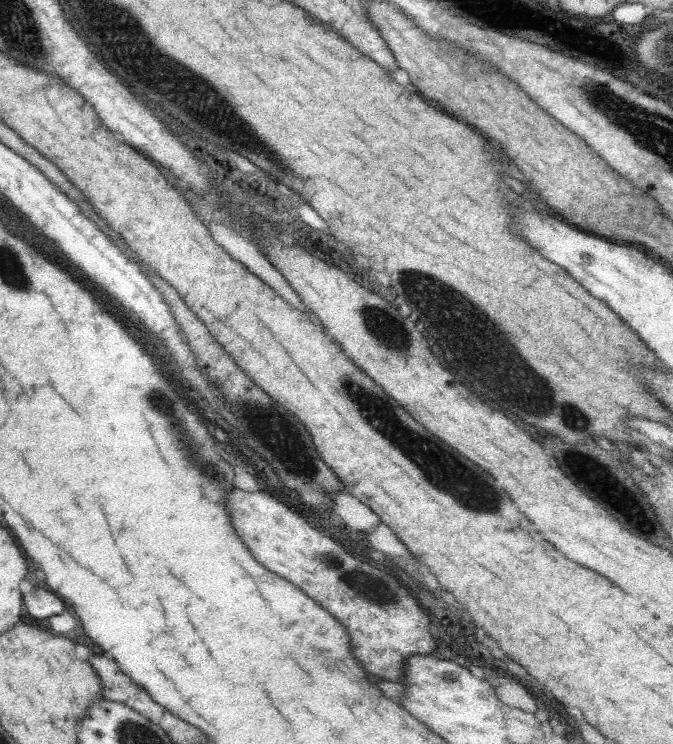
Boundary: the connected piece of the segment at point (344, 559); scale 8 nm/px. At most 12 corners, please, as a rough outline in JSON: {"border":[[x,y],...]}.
{"border":[[233,488],[253,559],[345,628],[400,683],[436,649],[407,590],[273,496]]}

